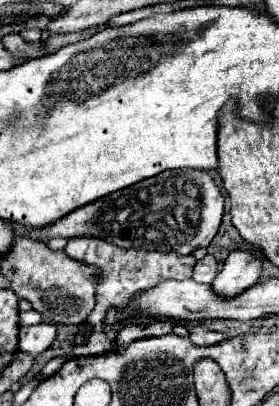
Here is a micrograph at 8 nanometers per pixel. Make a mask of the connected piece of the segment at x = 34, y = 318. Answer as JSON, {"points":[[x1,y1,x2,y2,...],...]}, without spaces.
{"points":[[36,310,21,312,19,314,19,318,20,326,36,325,42,322,42,316,40,316,40,312,36,312]]}

